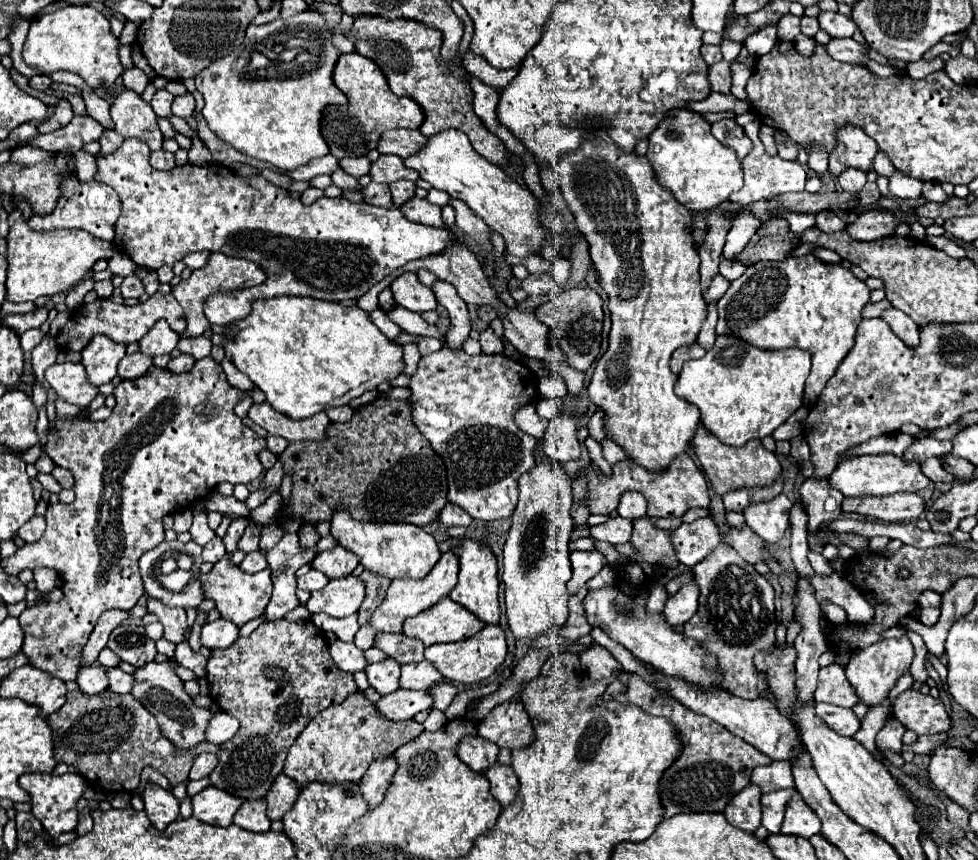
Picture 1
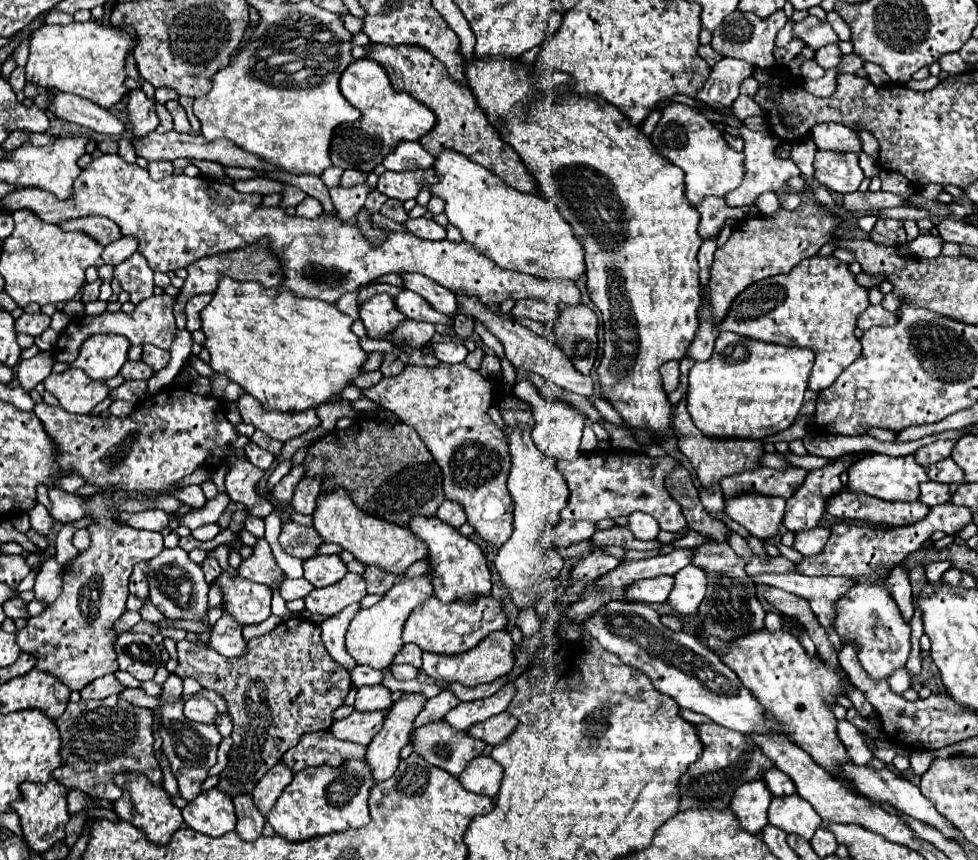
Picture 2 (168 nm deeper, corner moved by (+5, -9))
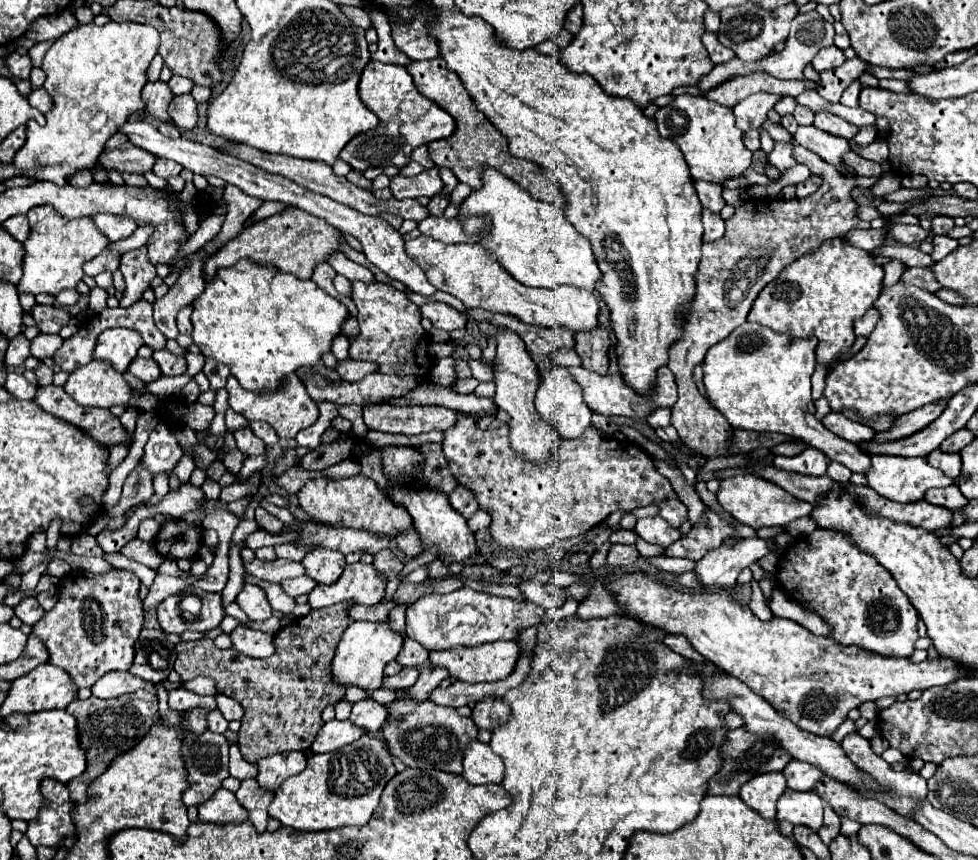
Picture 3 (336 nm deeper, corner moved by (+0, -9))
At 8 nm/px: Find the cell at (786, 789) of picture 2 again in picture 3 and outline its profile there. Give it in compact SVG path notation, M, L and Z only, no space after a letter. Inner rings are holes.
M793 759L787 769L783 769L783 775L787 779L787 787L795 791L813 791L815 785L823 779L823 771L817 765Z

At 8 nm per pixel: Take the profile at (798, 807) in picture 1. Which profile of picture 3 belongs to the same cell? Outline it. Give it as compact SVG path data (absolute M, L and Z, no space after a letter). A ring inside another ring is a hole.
M787 789L777 801L777 819L819 831L823 825L823 801L817 793Z

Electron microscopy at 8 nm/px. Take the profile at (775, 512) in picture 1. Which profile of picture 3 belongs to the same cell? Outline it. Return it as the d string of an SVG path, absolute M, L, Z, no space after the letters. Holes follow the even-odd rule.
M749 473L723 479L715 497L717 497L719 505L723 507L723 511L727 511L737 521L741 521L741 523L745 523L753 529L779 527L779 525L785 525L785 523L789 523L797 517L809 515L811 509L813 509L811 503L791 497L785 489L779 489L779 485L769 485L769 481L763 481L761 477L755 477L755 475L749 475Z

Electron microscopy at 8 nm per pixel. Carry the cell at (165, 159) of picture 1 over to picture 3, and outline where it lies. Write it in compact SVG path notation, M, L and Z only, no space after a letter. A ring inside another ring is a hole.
M157 159L155 165L153 165L153 173L159 175L159 177L163 177L163 179L167 179L171 175L179 175L181 171L183 171L183 167L179 163L167 161L167 159Z

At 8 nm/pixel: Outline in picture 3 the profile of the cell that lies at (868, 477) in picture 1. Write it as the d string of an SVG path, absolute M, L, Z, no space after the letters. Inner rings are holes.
M871 457L873 469L867 473L869 487L873 487L883 497L889 497L897 503L913 503L925 497L925 491L931 487L949 487L955 481L945 477L943 471L931 467L923 457Z

